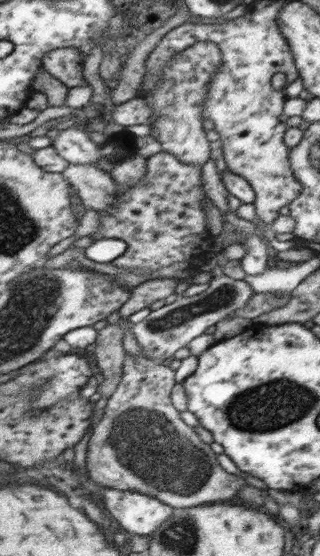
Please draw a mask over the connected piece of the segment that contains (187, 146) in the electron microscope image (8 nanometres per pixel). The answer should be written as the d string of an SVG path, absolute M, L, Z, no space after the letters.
M209 41L198 42L175 53L170 62L160 68L160 81L154 91L139 94L154 112L154 119L148 124L151 126L150 136L159 140L162 151L174 154L181 162L202 167L210 158L210 142L203 128L204 100L220 64L220 48Z

